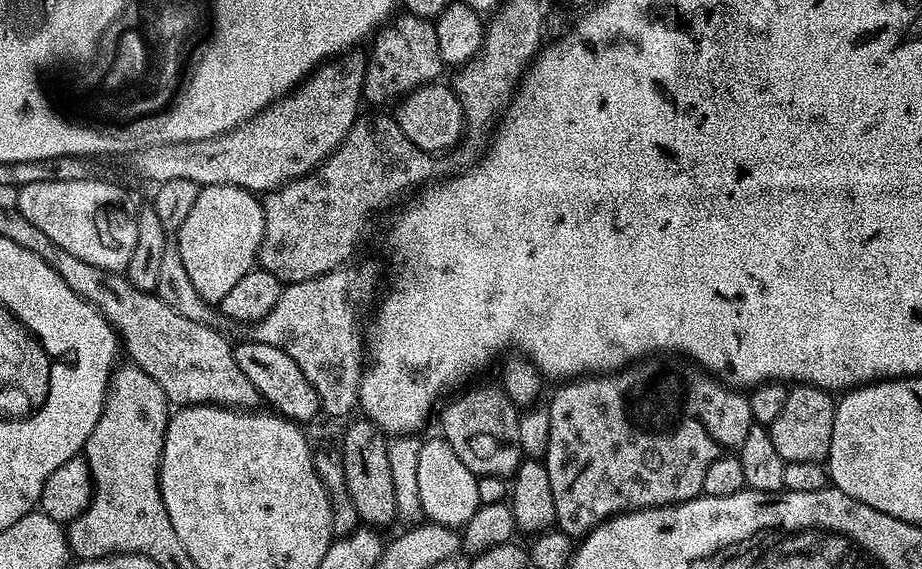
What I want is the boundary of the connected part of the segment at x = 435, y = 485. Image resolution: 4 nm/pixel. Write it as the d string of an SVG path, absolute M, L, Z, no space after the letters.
M443 438L428 441L424 448L418 451L418 498L422 502L422 513L431 523L445 529L460 530L468 525L479 511L482 497L480 497L481 481L473 475L466 466L462 466L462 458L454 454L451 444Z

